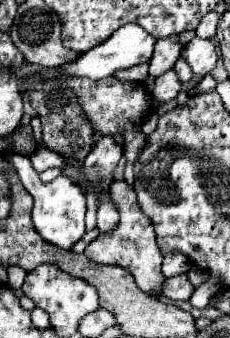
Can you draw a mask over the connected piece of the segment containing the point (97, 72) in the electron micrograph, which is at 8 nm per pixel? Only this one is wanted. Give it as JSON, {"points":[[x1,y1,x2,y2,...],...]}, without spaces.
{"points":[[124,25,110,39,106,39,104,43,96,45,94,49,90,49,86,53,80,53,78,59,62,65,58,73,66,75,66,77,86,77,86,79,92,79,92,81,102,81,102,79,108,79,108,77,116,75,116,71,130,69,138,63,146,63,152,57,154,43,156,43,156,39,150,33,142,31,142,27]]}

